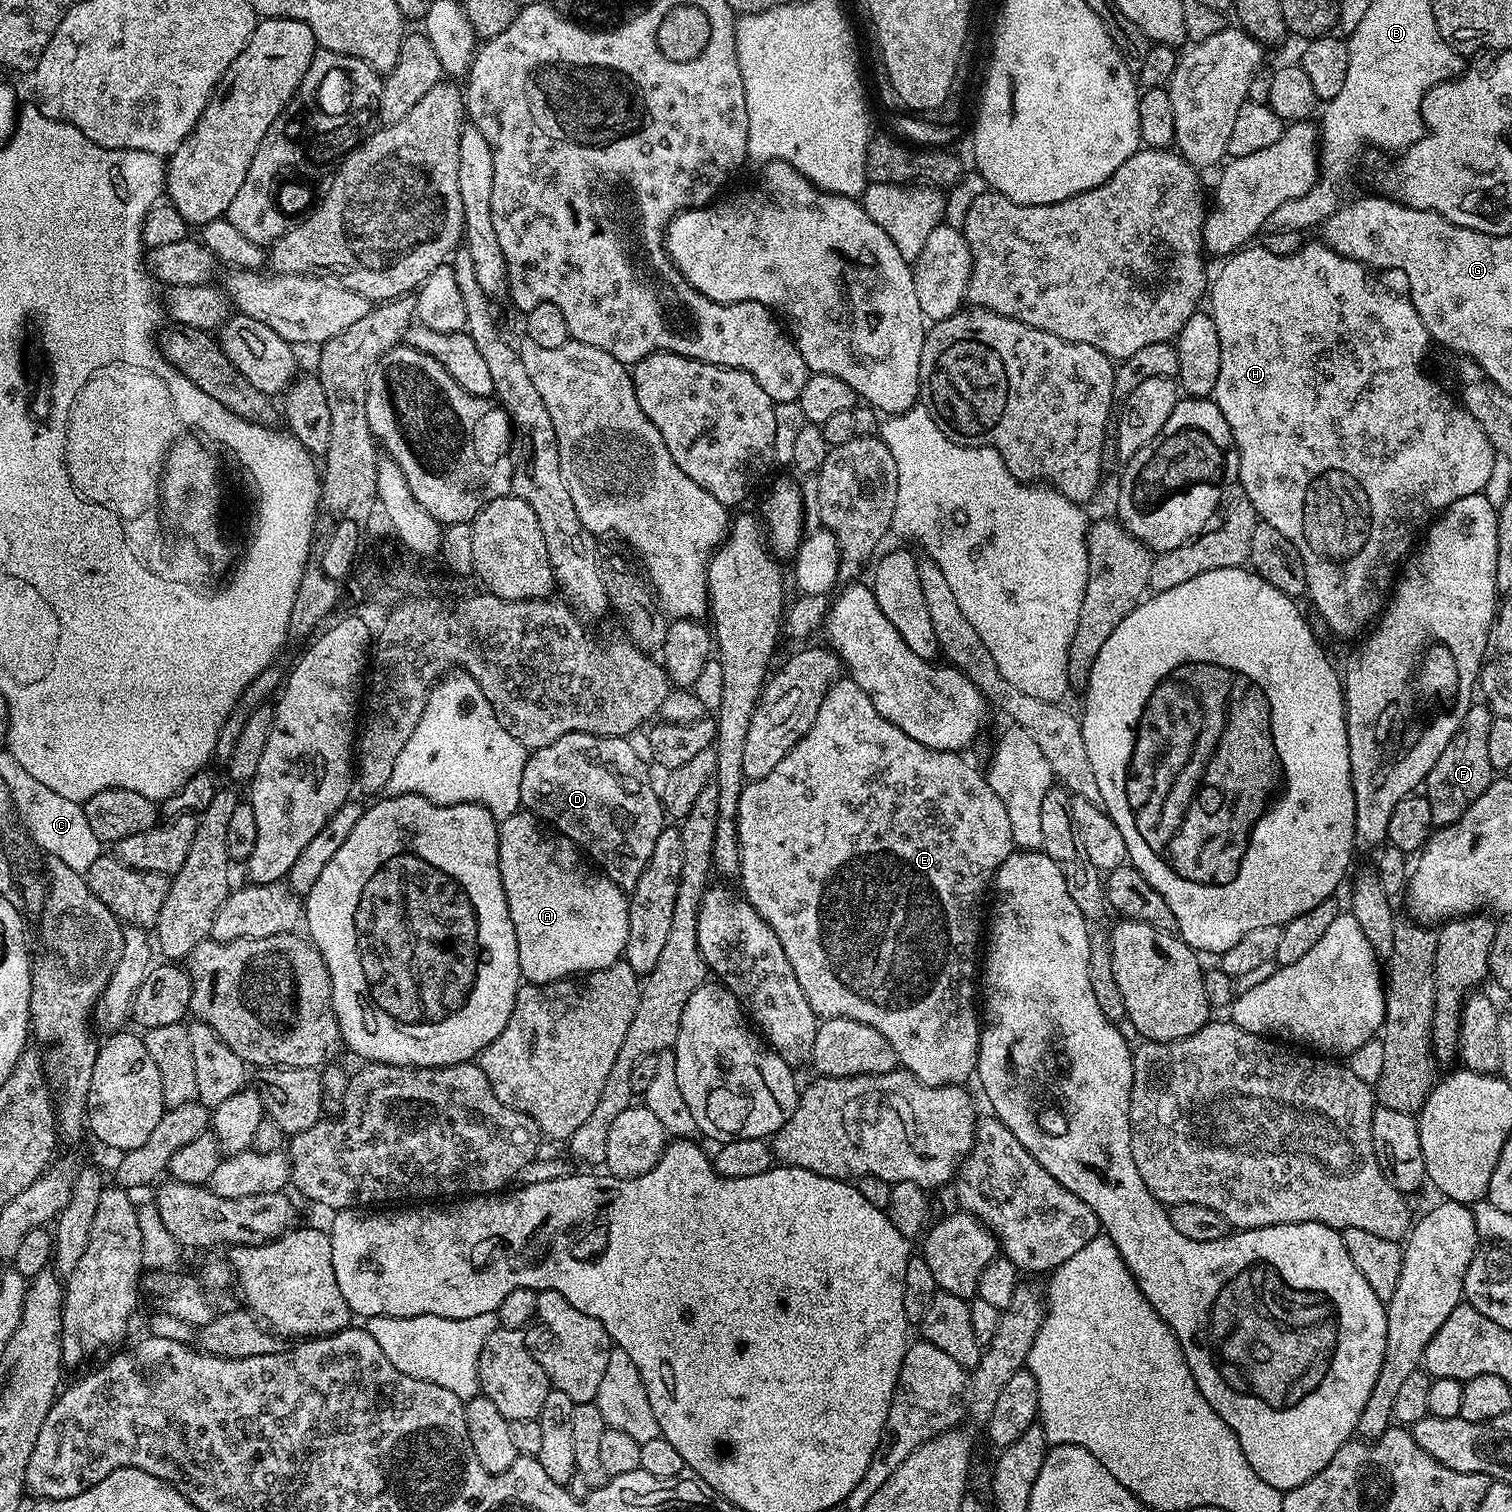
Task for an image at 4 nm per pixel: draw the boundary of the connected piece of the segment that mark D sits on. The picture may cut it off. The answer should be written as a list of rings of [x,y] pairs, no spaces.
[[[566,734],[529,755],[520,787],[520,803],[527,811],[573,840],[599,871],[625,890],[642,878],[654,842],[666,827],[661,793],[648,777],[645,757],[636,753],[632,742],[622,736]]]

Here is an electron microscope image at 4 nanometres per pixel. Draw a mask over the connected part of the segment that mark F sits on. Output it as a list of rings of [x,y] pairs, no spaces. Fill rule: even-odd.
[[[1474,702],[1470,705],[1454,738],[1450,738],[1450,746],[1442,750],[1438,762],[1434,762],[1428,779],[1424,781],[1422,792],[1430,802],[1430,818],[1436,828],[1458,822],[1468,807],[1492,785],[1494,770],[1490,766],[1489,739],[1493,719],[1494,713],[1487,704]]]

